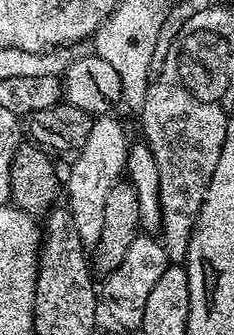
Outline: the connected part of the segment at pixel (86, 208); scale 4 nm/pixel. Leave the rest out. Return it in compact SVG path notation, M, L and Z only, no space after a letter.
M95 117L90 124L88 140L84 140L82 149L77 151L74 163L70 166L70 175L65 175L64 190L70 193L68 209L76 232L80 232L82 245L92 248L100 240L100 231L104 228L104 203L108 188L123 177L126 168L126 130L114 118Z

